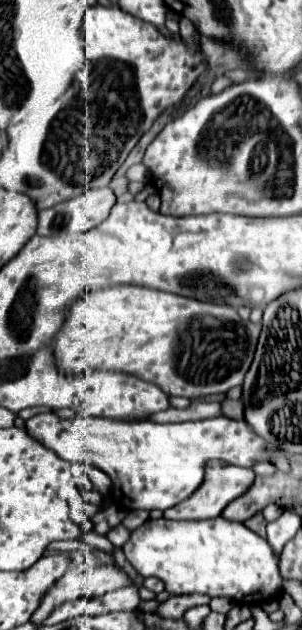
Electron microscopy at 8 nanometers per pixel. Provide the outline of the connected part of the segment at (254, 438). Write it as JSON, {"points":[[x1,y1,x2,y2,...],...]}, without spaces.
{"points":[[43,412,31,416,25,426,29,436,51,448,63,460,91,464,103,470,113,480,113,500,129,511,167,510,187,500,203,484,207,460,215,458,233,466,253,468,257,462,273,462,277,452,245,420,231,420,227,416,157,424,151,420,125,422,81,416,61,420,55,412]]}

